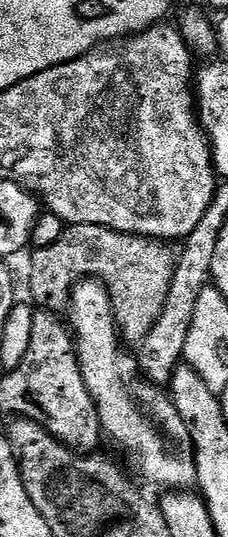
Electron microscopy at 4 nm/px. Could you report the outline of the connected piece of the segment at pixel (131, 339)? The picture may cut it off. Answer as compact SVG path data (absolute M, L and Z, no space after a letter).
M69 225L51 247L42 247L31 254L32 266L28 269L28 289L33 297L31 300L41 310L64 311L68 308L68 299L72 296L73 287L79 281L95 279L108 288L112 310L116 316L116 327L120 330L123 344L139 347L146 335L150 335L150 327L158 323L158 315L170 291L170 283L176 270L176 257L173 250L171 253L168 249L171 248L165 242L155 241L153 237L136 237L132 233L119 233L110 227L97 225Z

